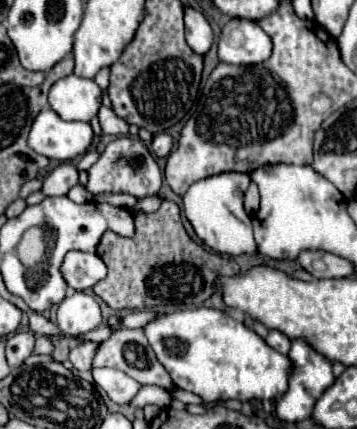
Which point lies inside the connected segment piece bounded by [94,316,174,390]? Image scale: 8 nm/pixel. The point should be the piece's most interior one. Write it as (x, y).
(128, 350)

